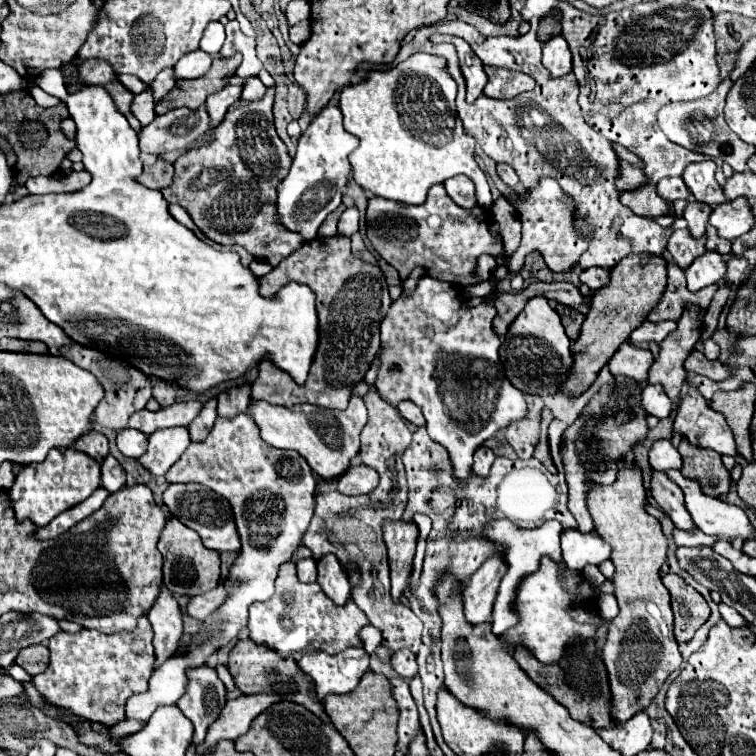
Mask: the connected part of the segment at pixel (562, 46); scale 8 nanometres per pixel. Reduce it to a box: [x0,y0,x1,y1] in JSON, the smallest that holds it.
[543,36,571,78]

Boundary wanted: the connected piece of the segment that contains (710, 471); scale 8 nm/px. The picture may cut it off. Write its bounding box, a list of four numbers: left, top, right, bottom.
[679,442,731,498]

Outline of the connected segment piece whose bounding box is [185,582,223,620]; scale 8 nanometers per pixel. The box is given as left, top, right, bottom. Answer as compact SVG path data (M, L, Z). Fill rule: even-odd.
M219 582L219 586L215 590L193 596L191 602L187 604L185 612L195 620L203 620L207 614L217 610L217 606L221 606L221 604L223 604L223 582Z

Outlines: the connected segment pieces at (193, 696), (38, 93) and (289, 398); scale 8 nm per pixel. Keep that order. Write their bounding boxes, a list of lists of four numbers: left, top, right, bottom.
[[177,666,227,746],[29,86,61,106],[251,236,391,410]]

